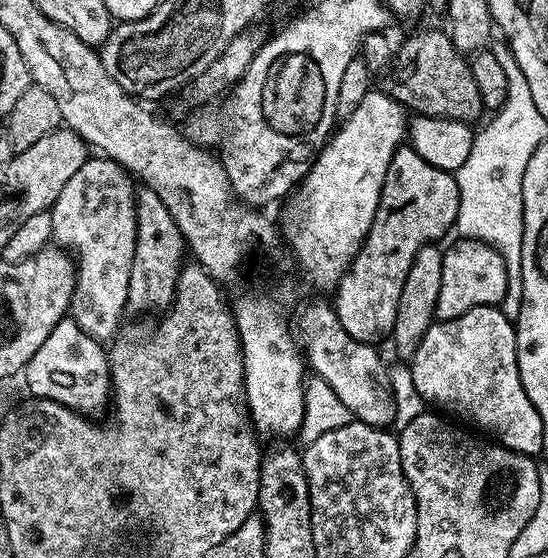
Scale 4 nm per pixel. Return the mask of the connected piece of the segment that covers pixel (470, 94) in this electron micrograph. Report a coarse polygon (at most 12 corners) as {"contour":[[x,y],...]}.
{"contour":[[443,28],[403,38],[383,92],[421,117],[476,123],[469,58]]}

